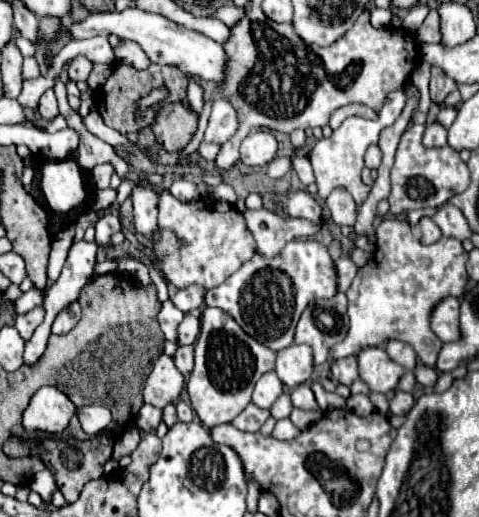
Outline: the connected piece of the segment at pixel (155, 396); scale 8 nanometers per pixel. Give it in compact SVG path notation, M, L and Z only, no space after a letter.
M162 353L146 379L144 401L162 409L168 401L178 401L182 387L184 387L182 373L176 369L172 357Z

